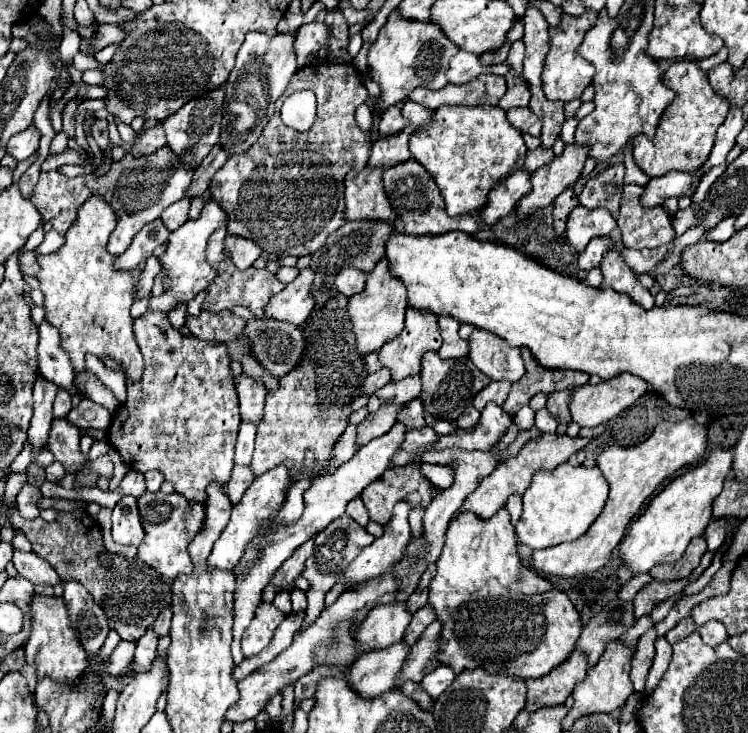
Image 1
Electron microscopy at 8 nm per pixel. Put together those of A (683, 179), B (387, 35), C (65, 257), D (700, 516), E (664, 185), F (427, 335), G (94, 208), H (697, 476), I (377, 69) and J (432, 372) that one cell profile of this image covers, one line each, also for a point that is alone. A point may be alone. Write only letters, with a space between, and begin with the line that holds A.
A E
B I
C G
D H
F
J

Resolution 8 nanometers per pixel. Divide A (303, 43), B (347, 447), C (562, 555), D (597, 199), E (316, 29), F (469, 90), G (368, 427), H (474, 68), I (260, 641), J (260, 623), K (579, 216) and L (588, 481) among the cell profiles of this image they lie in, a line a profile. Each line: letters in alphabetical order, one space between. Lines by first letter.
A E
B
C
D
F
G
H
I J
K
L

